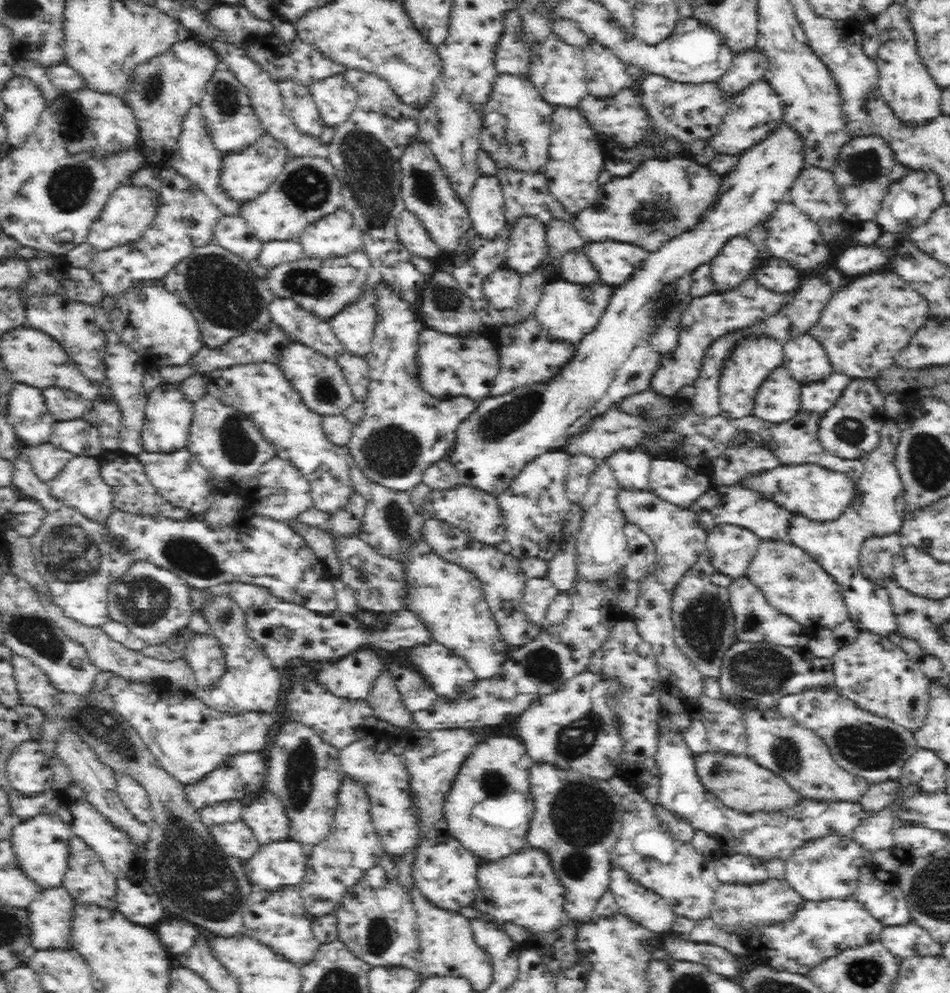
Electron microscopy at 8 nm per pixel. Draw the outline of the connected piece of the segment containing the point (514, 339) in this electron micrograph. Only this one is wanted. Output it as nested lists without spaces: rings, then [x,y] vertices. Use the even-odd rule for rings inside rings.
[[[535,316],[528,321],[519,323],[516,327],[505,328],[499,334],[497,340],[499,348],[500,372],[494,378],[490,396],[500,396],[512,392],[521,386],[546,382],[559,368],[570,361],[570,357],[576,350],[575,346],[550,341],[548,335],[542,332]]]

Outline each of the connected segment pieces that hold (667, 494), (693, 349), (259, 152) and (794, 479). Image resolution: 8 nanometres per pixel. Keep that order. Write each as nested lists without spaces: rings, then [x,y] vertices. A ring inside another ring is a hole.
[[[674,458],[651,460],[649,490],[658,498],[676,506],[689,508],[711,484],[710,476],[690,470]]]
[[[754,278],[746,279],[734,290],[715,291],[704,297],[694,298],[681,318],[682,324],[684,324],[681,344],[673,354],[670,354],[670,357],[662,358],[663,366],[653,379],[653,390],[657,394],[671,398],[684,386],[694,385],[700,379],[706,351],[716,340],[760,325],[769,317],[778,315],[795,299],[794,293],[777,293],[768,290]]]
[[[272,136],[272,146],[266,146],[264,142],[256,141],[256,144],[251,144],[237,153],[225,155],[222,162],[224,170],[222,170],[220,186],[226,191],[226,195],[230,195],[244,204],[262,194],[262,191],[265,191],[282,172],[283,166],[289,159],[286,145],[282,141],[278,141],[276,137]]]
[[[798,464],[798,466],[778,466],[770,474],[762,472],[758,476],[742,478],[740,482],[746,487],[750,487],[764,495],[767,499],[777,502],[793,513],[804,513],[810,519],[816,521],[829,521],[838,518],[846,507],[854,499],[855,481],[848,475],[828,470],[823,466],[814,466],[814,464]]]

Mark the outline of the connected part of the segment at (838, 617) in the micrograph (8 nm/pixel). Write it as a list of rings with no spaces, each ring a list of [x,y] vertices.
[[[762,540],[745,576],[762,590],[775,609],[811,631],[817,628],[833,629],[850,619],[842,586],[814,560],[810,552],[789,540]]]

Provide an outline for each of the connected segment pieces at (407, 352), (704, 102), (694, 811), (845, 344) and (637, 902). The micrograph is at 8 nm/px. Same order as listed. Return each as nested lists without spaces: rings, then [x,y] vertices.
[[[376,280],[375,286],[378,317],[372,352],[364,356],[369,365],[364,420],[355,424],[347,448],[370,479],[408,491],[422,482],[427,466],[438,462],[456,445],[458,428],[478,408],[478,402],[470,398],[438,400],[424,390],[419,380],[417,341],[428,327],[383,282]]]
[[[648,74],[640,84],[640,103],[652,117],[652,127],[660,133],[660,139],[674,137],[690,148],[694,140],[704,140],[716,134],[723,116],[733,106],[731,96],[720,87],[720,83],[685,83],[674,81],[666,75]]]
[[[659,730],[658,746],[656,763],[660,772],[660,786],[656,804],[688,820],[694,830],[707,832],[712,838],[748,840],[748,848],[742,848],[740,852],[750,857],[786,860],[792,856],[796,848],[804,846],[808,840],[812,840],[811,838],[822,838],[831,834],[852,836],[853,830],[860,822],[871,815],[864,813],[862,807],[855,802],[810,799],[801,802],[796,809],[784,813],[740,813],[731,810],[722,804],[717,796],[707,791],[696,770],[696,755],[689,749],[682,735]]]
[[[887,269],[862,275],[833,292],[809,334],[825,347],[834,373],[874,380],[896,365],[896,356],[908,347],[928,319],[928,302]]]
[[[616,865],[609,870],[609,879],[610,894],[615,896],[622,914],[657,933],[672,932],[675,912],[656,891],[642,886]]]

